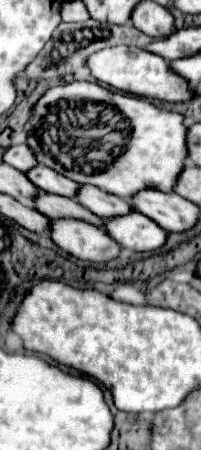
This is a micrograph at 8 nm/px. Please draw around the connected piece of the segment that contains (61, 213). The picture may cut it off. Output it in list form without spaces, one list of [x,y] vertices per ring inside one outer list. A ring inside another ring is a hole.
[[[42,193],[36,201],[34,207],[38,211],[42,211],[44,215],[48,215],[50,219],[80,219],[86,221],[90,225],[96,227],[104,227],[104,217],[96,217],[96,213],[88,213],[88,209],[84,209],[78,201],[62,197],[62,195],[52,195],[52,193]]]

